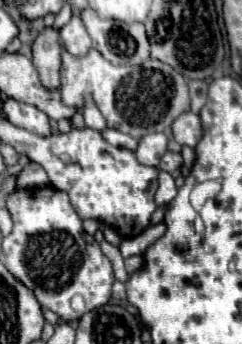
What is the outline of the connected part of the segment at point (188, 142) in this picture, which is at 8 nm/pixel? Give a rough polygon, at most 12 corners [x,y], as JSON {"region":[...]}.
{"region":[[180,114],[172,136],[182,146],[196,146],[202,134],[200,116]]}

